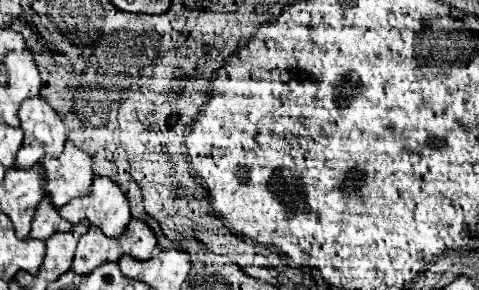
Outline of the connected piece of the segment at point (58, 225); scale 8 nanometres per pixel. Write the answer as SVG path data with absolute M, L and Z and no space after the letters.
M45 199L37 205L35 209L35 217L33 217L33 225L31 225L31 239L49 239L53 233L59 231L69 231L71 223L65 223L65 219L61 219L59 211L55 207L49 207L49 203L45 203Z

